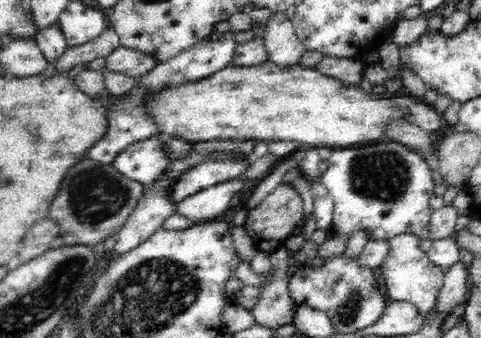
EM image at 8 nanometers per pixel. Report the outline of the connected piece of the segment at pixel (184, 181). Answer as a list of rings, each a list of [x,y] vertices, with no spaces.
[[[251,159],[209,161],[198,164],[176,178],[174,185],[170,188],[170,192],[172,192],[170,199],[178,203],[210,186],[215,186],[228,179],[238,178],[250,164]]]

